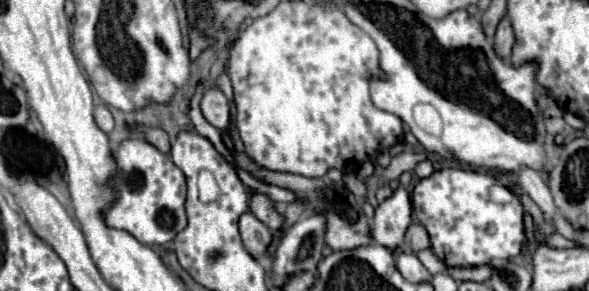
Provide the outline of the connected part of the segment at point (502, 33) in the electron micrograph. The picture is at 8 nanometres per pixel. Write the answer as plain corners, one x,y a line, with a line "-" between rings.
504,16
500,20
496,36
494,36
494,48
496,48
498,56
502,56
504,60
510,60
512,46
514,46
514,30
512,30
512,24
510,24
508,16

